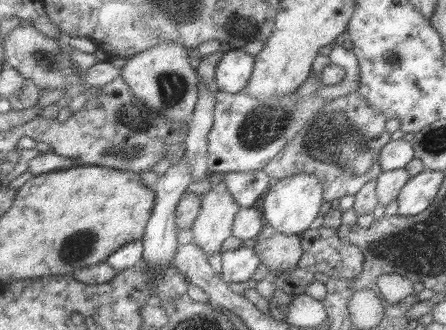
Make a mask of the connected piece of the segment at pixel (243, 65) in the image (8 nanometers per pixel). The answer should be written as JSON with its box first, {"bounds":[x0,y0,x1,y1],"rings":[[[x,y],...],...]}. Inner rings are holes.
{"bounds":[217,48,257,93],"rings":[[[233,48],[224,54],[217,67],[218,90],[240,93],[246,91],[257,56],[246,53],[241,48]]]}

